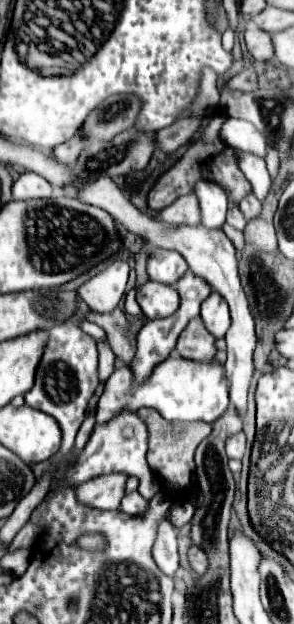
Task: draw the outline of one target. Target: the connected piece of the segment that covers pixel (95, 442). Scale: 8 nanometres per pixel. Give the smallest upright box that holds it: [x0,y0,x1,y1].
[63,411,161,499]

